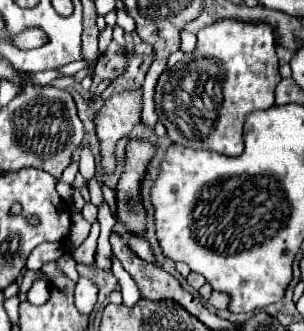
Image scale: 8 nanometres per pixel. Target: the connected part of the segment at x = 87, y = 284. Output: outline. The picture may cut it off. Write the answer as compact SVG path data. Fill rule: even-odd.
M79 278L77 288L75 288L75 306L77 306L77 310L83 312L83 314L91 314L95 302L97 302L97 286L87 278Z

